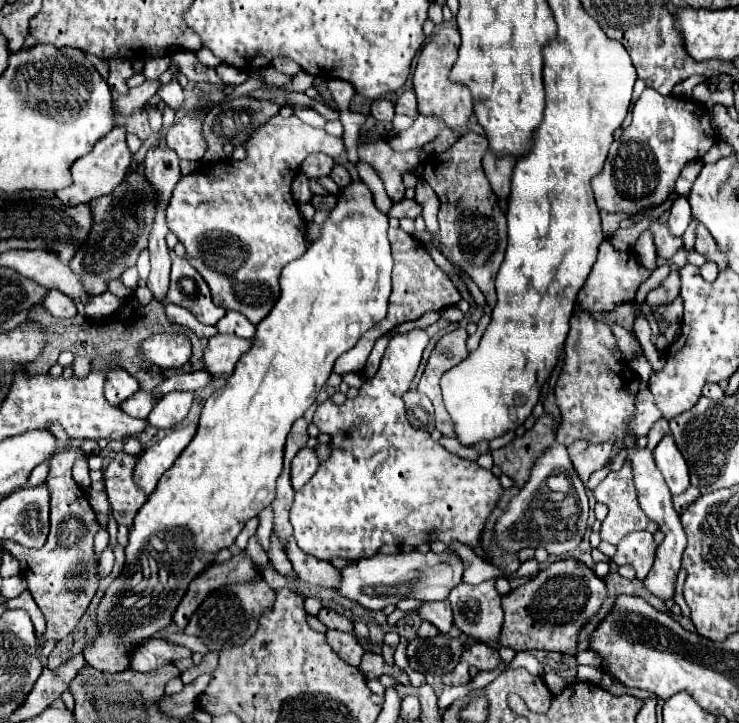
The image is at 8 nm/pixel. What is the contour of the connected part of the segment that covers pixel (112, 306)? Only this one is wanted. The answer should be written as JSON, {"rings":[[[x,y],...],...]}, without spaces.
{"rings":[[[105,291],[101,295],[93,295],[93,299],[85,305],[85,315],[91,319],[101,319],[111,315],[117,309],[117,305],[119,305],[119,299],[109,291]]]}

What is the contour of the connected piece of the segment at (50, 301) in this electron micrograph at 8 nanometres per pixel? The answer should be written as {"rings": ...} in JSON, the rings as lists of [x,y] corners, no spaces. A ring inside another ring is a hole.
{"rings":[[[49,289],[49,291],[47,291],[47,295],[45,295],[45,299],[43,299],[43,307],[45,307],[53,317],[73,317],[73,313],[77,313],[73,301],[71,301],[65,293],[61,293],[61,291],[57,291],[57,289]]]}

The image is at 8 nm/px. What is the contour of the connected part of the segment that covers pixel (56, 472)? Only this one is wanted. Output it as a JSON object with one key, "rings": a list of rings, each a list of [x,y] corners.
{"rings":[[[81,447],[65,449],[51,457],[49,461],[49,475],[47,475],[47,489],[49,489],[49,507],[51,507],[51,533],[47,543],[41,549],[29,549],[15,543],[15,547],[5,547],[13,557],[21,563],[21,575],[29,583],[29,591],[45,615],[47,631],[43,639],[63,639],[67,637],[83,613],[91,597],[97,591],[97,563],[93,559],[93,537],[99,531],[99,523],[95,513],[87,501],[85,491],[75,483],[71,477],[73,463],[85,457]]]}

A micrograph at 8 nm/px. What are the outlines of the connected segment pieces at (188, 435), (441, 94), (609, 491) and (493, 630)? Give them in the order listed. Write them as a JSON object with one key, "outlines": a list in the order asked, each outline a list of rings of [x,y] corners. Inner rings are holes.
{"outlines":[[[[185,425],[185,427],[173,429],[139,457],[139,463],[135,469],[135,481],[141,489],[145,489],[145,493],[153,493],[159,477],[175,463],[175,459],[193,439],[195,431],[197,431],[197,425]]],[[[441,27],[423,47],[417,67],[413,73],[413,89],[417,93],[417,103],[419,103],[419,113],[421,115],[437,115],[445,121],[447,127],[459,129],[467,125],[469,115],[473,113],[473,103],[471,103],[471,91],[465,85],[453,83],[449,79],[449,71],[457,59],[457,49],[461,45],[459,31],[455,27]]],[[[625,461],[623,467],[619,471],[611,471],[597,487],[595,487],[595,499],[599,503],[605,503],[609,507],[609,515],[605,517],[603,525],[601,525],[601,539],[607,541],[607,543],[613,543],[617,545],[627,533],[631,531],[639,531],[639,529],[645,529],[645,531],[657,531],[657,523],[649,521],[645,517],[645,513],[641,513],[641,507],[637,505],[637,493],[635,493],[635,483],[633,483],[633,469],[631,469],[631,463]],[[607,529],[607,533],[603,535],[603,531]]],[[[487,579],[483,583],[477,585],[469,585],[465,581],[461,581],[451,593],[449,593],[449,603],[453,607],[453,615],[455,615],[455,625],[471,637],[477,637],[481,643],[493,645],[495,649],[499,649],[499,655],[503,661],[513,661],[515,651],[509,647],[499,647],[497,645],[497,633],[501,631],[501,621],[503,621],[503,609],[501,609],[501,595],[495,589],[495,579]]]]}

